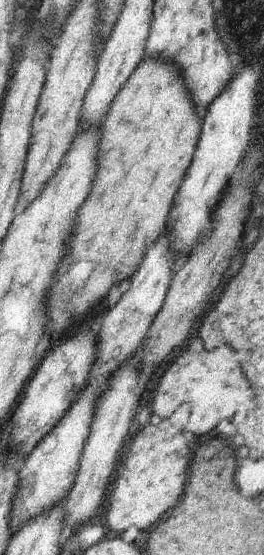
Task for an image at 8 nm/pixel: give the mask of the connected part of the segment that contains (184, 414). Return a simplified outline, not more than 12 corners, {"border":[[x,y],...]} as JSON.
{"border":[[191,405],[129,444],[107,498],[117,535],[150,530],[185,492]]}

